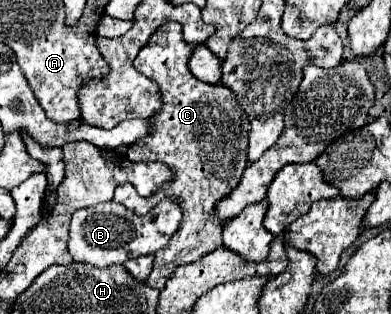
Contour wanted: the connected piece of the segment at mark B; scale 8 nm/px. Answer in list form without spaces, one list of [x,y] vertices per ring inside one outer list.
[[[164,197],[150,213],[138,217],[120,203],[108,201],[94,207],[78,209],[70,223],[70,239],[68,251],[76,263],[94,265],[94,267],[110,267],[122,265],[128,259],[138,255],[154,255],[160,251],[170,237],[176,233],[182,221],[182,209],[176,197]]]

